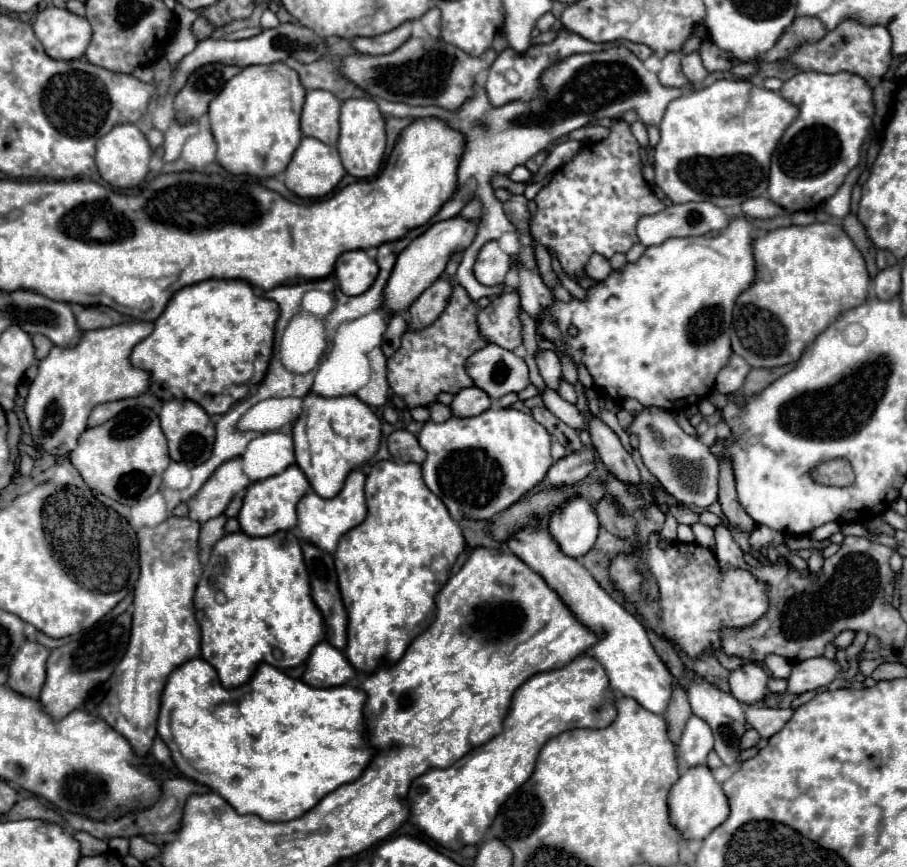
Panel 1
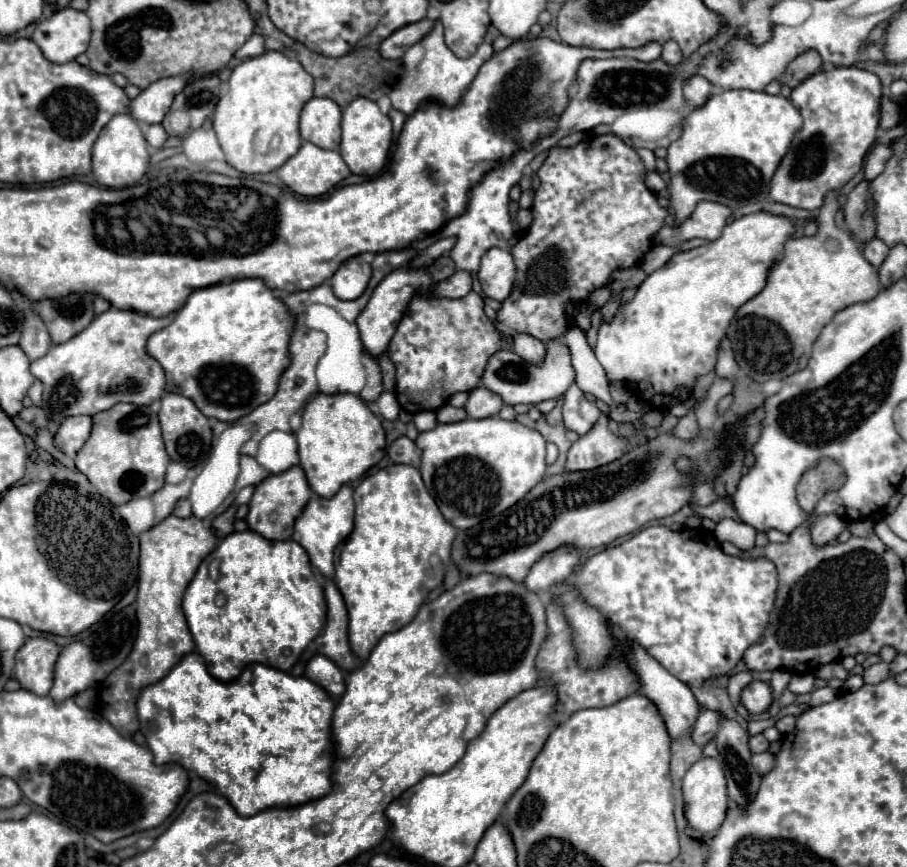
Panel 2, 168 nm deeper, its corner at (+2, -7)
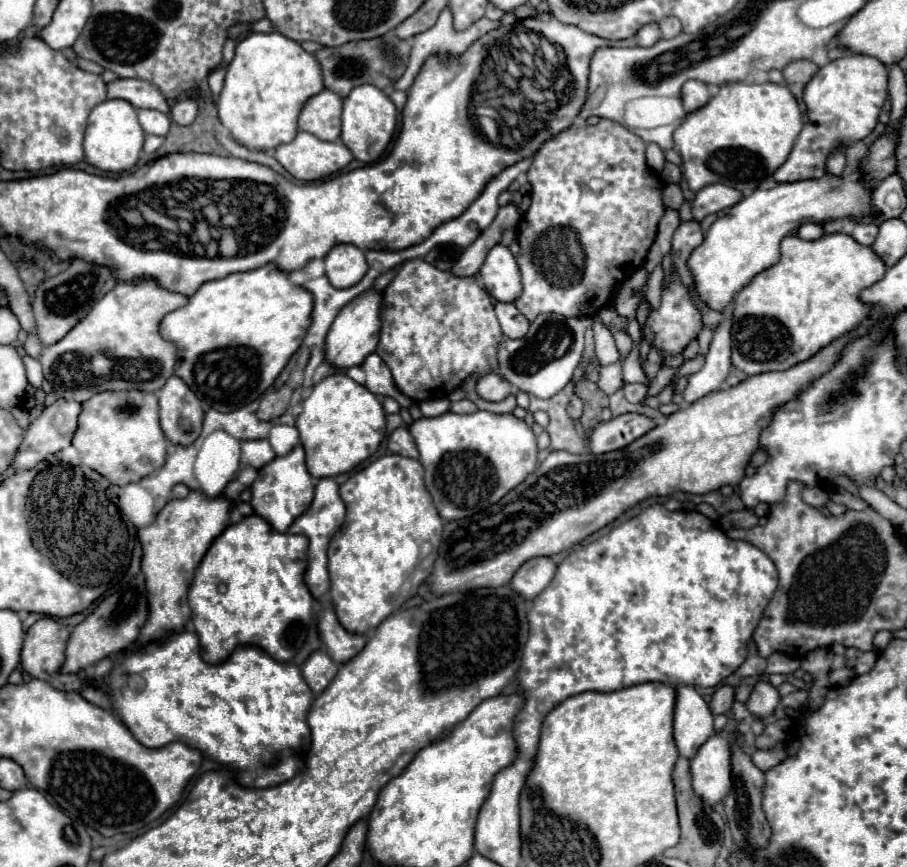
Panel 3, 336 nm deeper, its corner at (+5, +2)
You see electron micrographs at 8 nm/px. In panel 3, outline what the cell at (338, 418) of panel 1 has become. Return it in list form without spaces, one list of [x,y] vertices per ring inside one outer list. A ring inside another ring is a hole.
[[[334,374],[310,388],[302,400],[296,428],[306,452],[308,472],[314,478],[326,478],[350,472],[378,450],[386,430],[386,414],[378,396],[346,374]]]

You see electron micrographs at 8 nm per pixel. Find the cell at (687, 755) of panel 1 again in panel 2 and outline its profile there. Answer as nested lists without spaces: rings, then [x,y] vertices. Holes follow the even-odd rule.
[[[703,709],[701,715],[697,717],[697,723],[695,723],[695,727],[693,727],[691,739],[693,739],[697,745],[701,745],[701,747],[707,745],[707,743],[715,737],[715,733],[717,733],[717,729],[719,729],[719,721],[721,721],[721,713],[719,713],[719,711]]]

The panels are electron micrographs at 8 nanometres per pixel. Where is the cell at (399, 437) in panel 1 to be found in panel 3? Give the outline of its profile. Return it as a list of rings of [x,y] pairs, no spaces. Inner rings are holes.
[[[396,428],[396,430],[390,434],[390,438],[388,438],[388,448],[390,448],[390,452],[394,452],[394,454],[408,456],[408,458],[418,458],[418,450],[416,450],[414,438],[412,438],[412,434],[408,432],[408,428]]]

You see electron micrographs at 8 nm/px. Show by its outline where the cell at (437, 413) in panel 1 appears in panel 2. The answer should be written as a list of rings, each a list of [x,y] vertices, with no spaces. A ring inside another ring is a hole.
[[[443,405],[439,411],[437,411],[437,421],[439,423],[457,423],[457,421],[463,421],[467,419],[467,411],[465,409],[455,409],[451,405]]]

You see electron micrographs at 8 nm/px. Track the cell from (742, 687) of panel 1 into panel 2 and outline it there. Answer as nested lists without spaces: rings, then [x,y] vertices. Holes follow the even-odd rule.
[[[753,681],[747,689],[743,689],[741,701],[749,713],[759,715],[759,713],[765,713],[769,709],[769,705],[773,703],[773,691],[767,683]]]

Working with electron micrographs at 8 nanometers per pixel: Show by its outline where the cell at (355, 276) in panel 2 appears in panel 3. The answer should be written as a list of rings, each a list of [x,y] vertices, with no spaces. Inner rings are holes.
[[[352,244],[334,246],[324,258],[324,266],[326,266],[326,276],[330,274],[328,280],[336,288],[348,288],[358,284],[368,270],[364,252]]]

